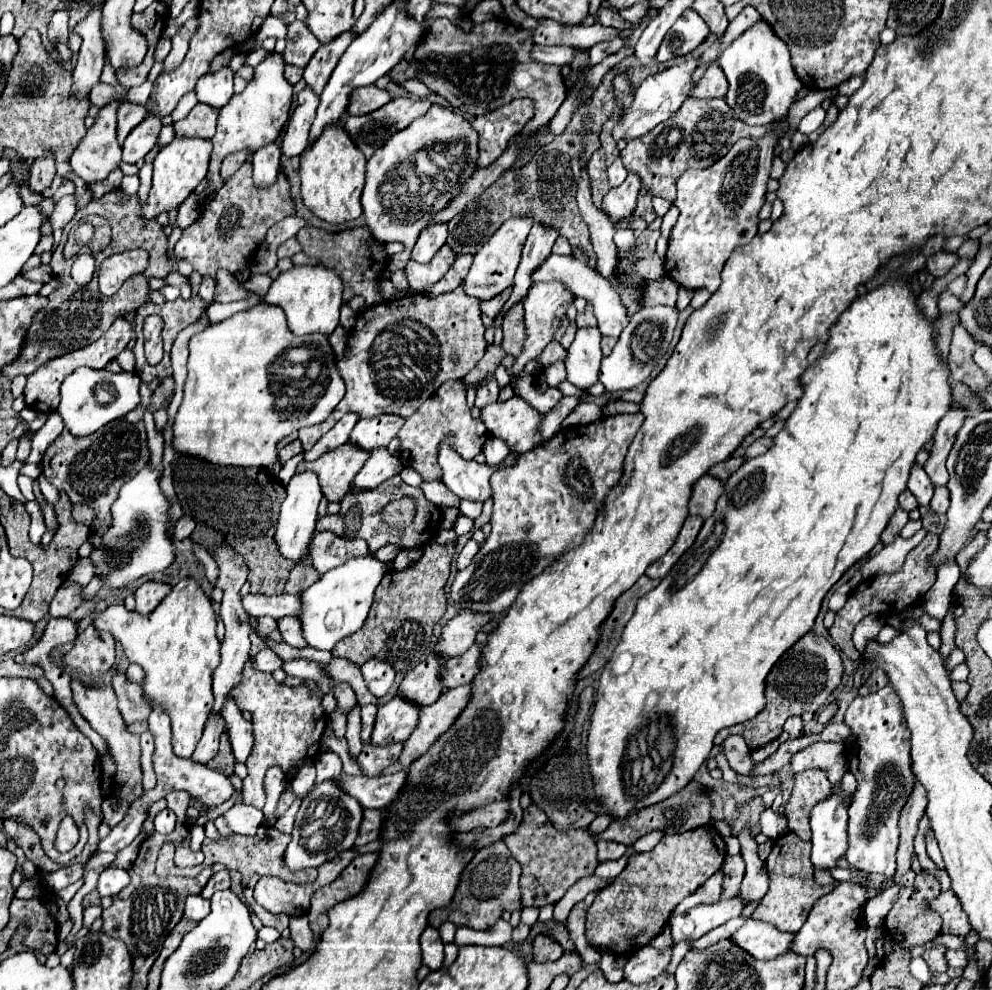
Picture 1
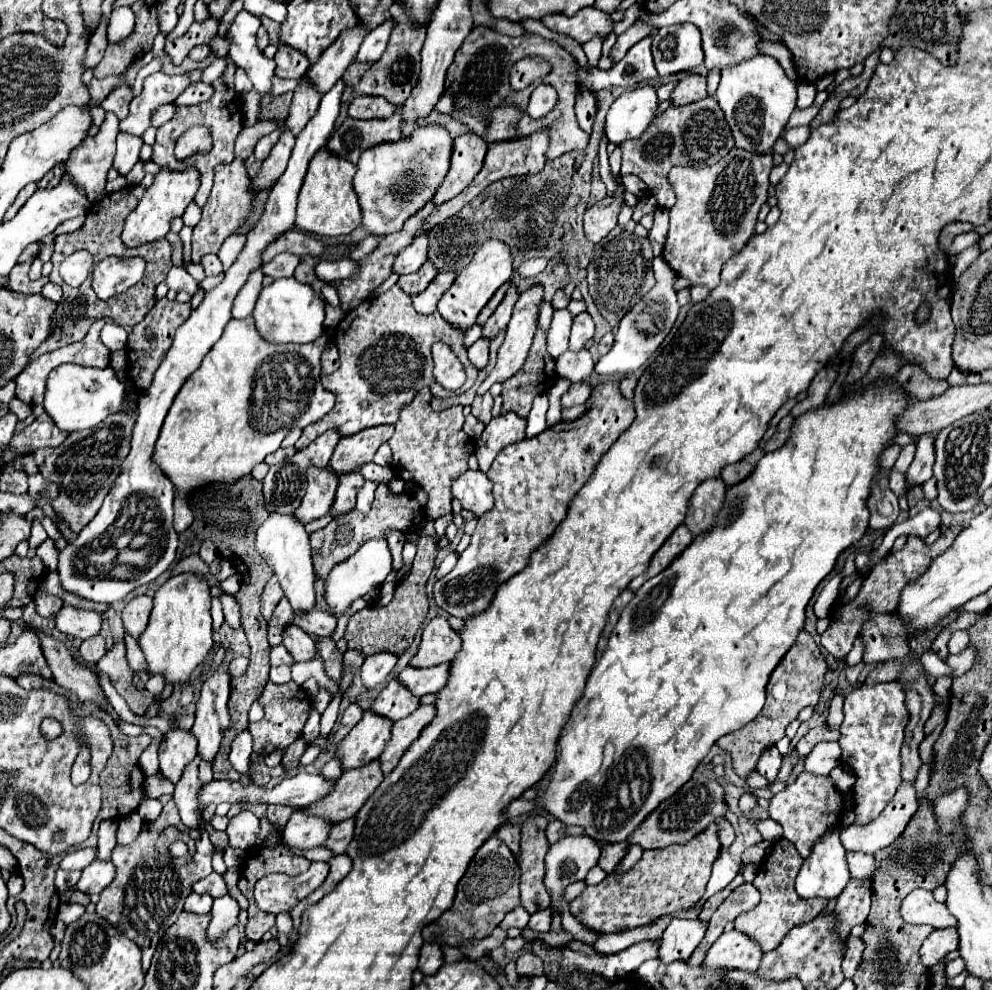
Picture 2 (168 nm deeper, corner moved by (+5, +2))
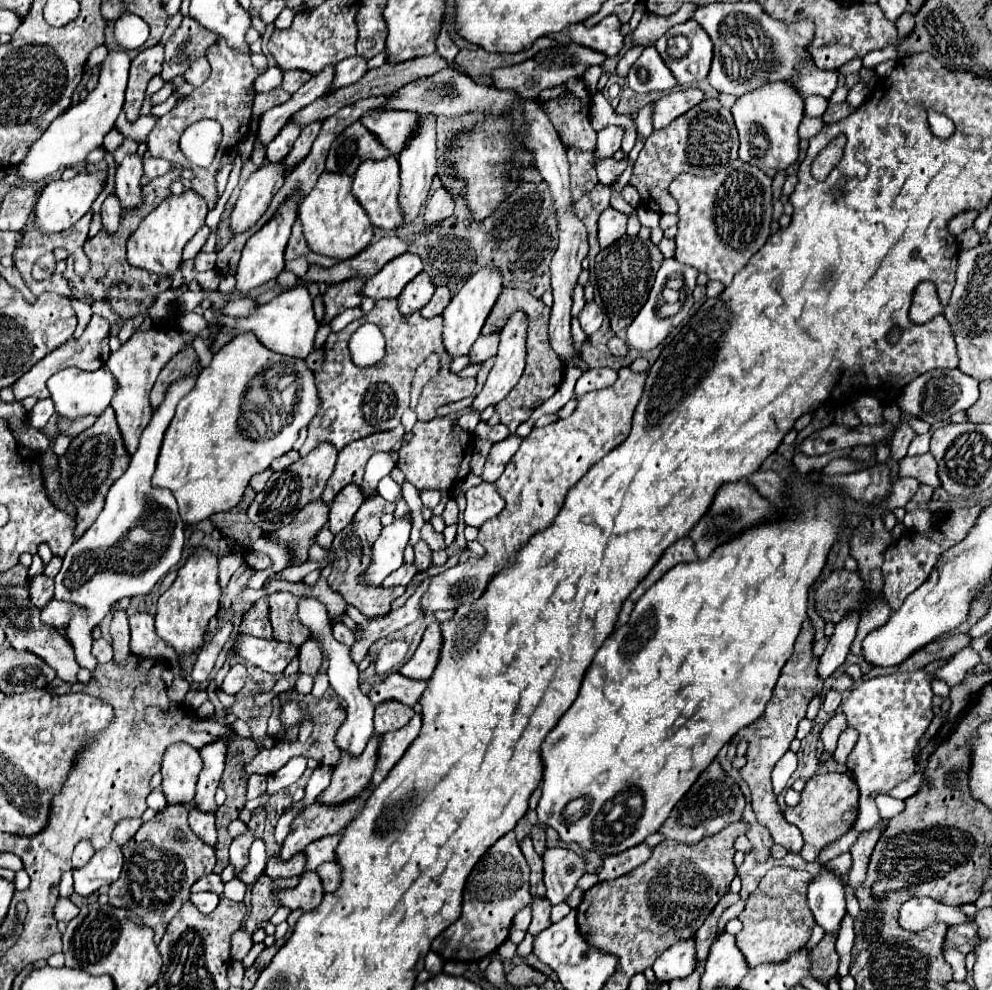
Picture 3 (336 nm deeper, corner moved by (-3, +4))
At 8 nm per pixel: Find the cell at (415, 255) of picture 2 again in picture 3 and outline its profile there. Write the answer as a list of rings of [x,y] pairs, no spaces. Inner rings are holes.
[[[405,252],[393,260],[389,260],[383,270],[379,270],[375,276],[369,278],[369,282],[363,286],[363,296],[371,296],[375,300],[379,298],[395,298],[401,294],[401,290],[423,270],[423,262],[417,254]]]

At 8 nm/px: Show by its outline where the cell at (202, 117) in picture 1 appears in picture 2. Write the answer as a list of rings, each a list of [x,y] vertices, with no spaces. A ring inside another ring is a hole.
[[[227,58],[227,68],[225,68],[223,76],[217,82],[213,82],[213,96],[207,102],[201,102],[201,104],[195,104],[195,106],[179,106],[175,110],[175,116],[157,130],[157,138],[155,138],[155,144],[153,144],[151,162],[155,162],[157,166],[165,166],[165,168],[171,168],[171,170],[181,172],[183,168],[187,168],[187,160],[185,162],[177,162],[175,160],[175,156],[173,156],[175,140],[185,130],[189,130],[191,126],[207,126],[211,130],[211,134],[213,134],[213,148],[211,148],[211,152],[207,154],[207,158],[201,158],[201,164],[197,164],[197,158],[195,158],[195,164],[189,164],[189,168],[197,168],[199,170],[199,178],[201,178],[199,194],[195,198],[195,204],[199,208],[203,208],[203,204],[207,202],[207,198],[211,194],[215,166],[217,164],[229,164],[235,158],[233,156],[233,144],[235,144],[237,134],[243,128],[243,102],[237,100],[235,98],[235,92],[233,92],[233,74],[235,74],[235,68],[237,66]]]

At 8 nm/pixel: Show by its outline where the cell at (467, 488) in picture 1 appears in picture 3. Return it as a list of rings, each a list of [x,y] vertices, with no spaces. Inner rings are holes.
[[[481,482],[465,492],[467,508],[463,512],[465,524],[481,526],[485,520],[497,516],[505,508],[505,500],[499,496],[495,484]]]

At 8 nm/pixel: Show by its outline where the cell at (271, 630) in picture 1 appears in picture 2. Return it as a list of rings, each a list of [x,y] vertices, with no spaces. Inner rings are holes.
[[[281,598],[277,608],[273,610],[273,618],[271,618],[269,628],[267,628],[267,640],[271,646],[281,644],[281,640],[283,640],[281,634],[283,634],[283,628],[287,624],[293,624],[293,610],[291,610],[287,598]]]

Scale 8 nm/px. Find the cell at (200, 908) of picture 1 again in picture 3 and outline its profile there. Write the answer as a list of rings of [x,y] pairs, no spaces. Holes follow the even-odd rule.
[[[197,892],[197,894],[191,894],[191,902],[197,906],[197,910],[201,910],[203,914],[209,914],[219,904],[219,896],[213,892]]]

